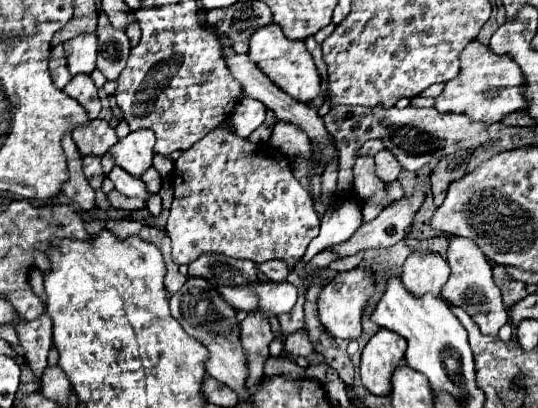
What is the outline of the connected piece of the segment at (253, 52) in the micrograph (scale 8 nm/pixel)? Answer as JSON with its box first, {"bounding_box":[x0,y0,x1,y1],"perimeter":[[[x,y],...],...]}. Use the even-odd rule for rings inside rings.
{"bounding_box":[248,23,322,103],"perimeter":[[[270,23],[270,25],[258,29],[250,37],[248,57],[250,57],[250,61],[254,61],[258,65],[258,69],[262,73],[266,73],[266,77],[270,77],[270,81],[274,81],[282,91],[286,91],[296,101],[310,103],[310,101],[314,101],[314,97],[320,95],[320,81],[322,79],[320,79],[320,73],[314,65],[312,55],[306,49],[304,41],[286,39],[282,29],[278,29],[276,23]]]}

